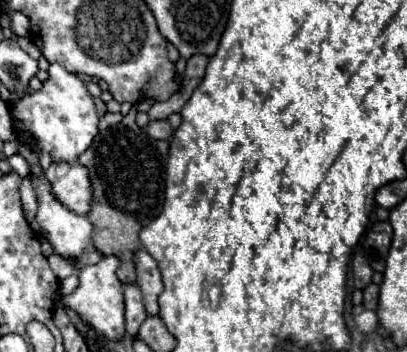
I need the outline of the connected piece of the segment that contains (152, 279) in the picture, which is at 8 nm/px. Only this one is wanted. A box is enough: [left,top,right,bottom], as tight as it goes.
[135,250,163,316]

